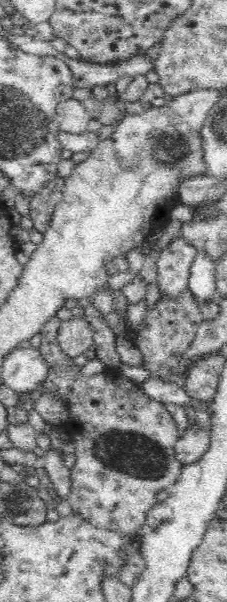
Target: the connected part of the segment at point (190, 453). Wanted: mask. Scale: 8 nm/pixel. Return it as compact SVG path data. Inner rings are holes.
M189 425L184 434L179 436L175 443L176 459L183 465L190 465L200 459L208 451L210 433L197 425Z

